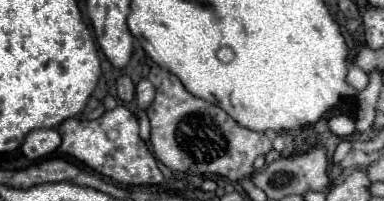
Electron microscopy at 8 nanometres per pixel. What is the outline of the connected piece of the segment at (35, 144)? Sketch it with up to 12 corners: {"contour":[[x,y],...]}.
{"contour":[[56,128],[34,130],[20,150],[28,160],[56,152],[62,138]]}

